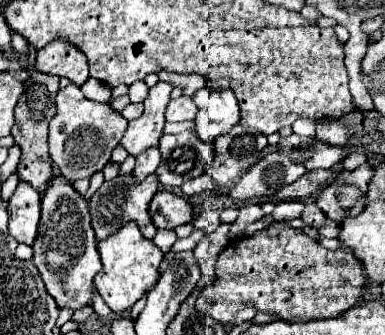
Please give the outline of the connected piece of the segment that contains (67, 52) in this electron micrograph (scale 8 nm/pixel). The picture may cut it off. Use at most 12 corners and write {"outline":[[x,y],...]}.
{"outline":[[65,39],[39,49],[35,69],[83,85],[89,61]]}

